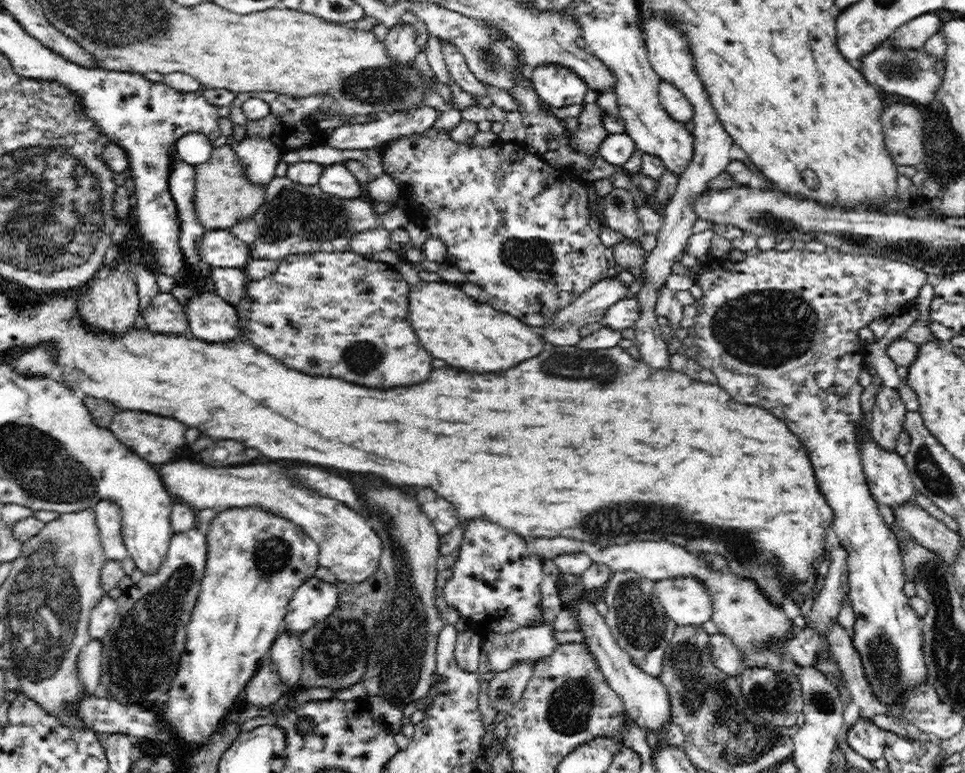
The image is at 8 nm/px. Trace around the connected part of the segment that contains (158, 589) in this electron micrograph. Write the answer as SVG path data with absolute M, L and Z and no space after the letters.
M197 528L176 534L169 542L166 558L160 564L160 568L154 573L144 573L139 582L133 583L116 599L118 603L116 620L100 640L104 644L104 652L102 652L104 664L102 664L101 674L104 680L101 680L101 683L106 686L108 692L114 692L111 698L122 704L150 705L168 692L184 650L186 624L198 600L206 559L207 536L199 532Z

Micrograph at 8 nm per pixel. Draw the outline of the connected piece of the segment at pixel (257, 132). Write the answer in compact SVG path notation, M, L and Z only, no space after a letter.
M260 92L258 98L264 100L270 108L270 113L264 116L262 119L250 121L245 118L242 113L242 104L245 100L248 100L252 94L236 93L236 98L229 104L229 119L233 124L244 124L247 126L246 137L260 137L272 144L280 151L280 154L284 152L290 152L290 150L296 150L296 148L312 148L320 145L321 136L316 134L316 128L312 124L312 118L310 118L310 110L332 110L334 103L337 105L337 101L333 100L329 93L326 94L312 94L306 96L306 98L292 96L280 96L276 92Z

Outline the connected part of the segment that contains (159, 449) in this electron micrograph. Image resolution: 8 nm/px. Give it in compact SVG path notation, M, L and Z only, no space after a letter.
M116 412L111 420L109 429L118 440L124 443L134 454L154 466L170 462L178 454L180 446L184 446L186 426L178 420L170 420L164 416L150 416L146 412Z

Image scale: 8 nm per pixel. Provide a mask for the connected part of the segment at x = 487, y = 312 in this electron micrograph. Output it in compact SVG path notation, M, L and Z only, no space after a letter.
M421 282L409 292L409 320L414 333L424 348L438 360L444 360L452 368L466 368L470 372L504 372L530 356L538 356L544 348L544 339L534 334L533 328L516 320L506 312L496 312L488 304L480 304L466 295L459 285L438 282Z

